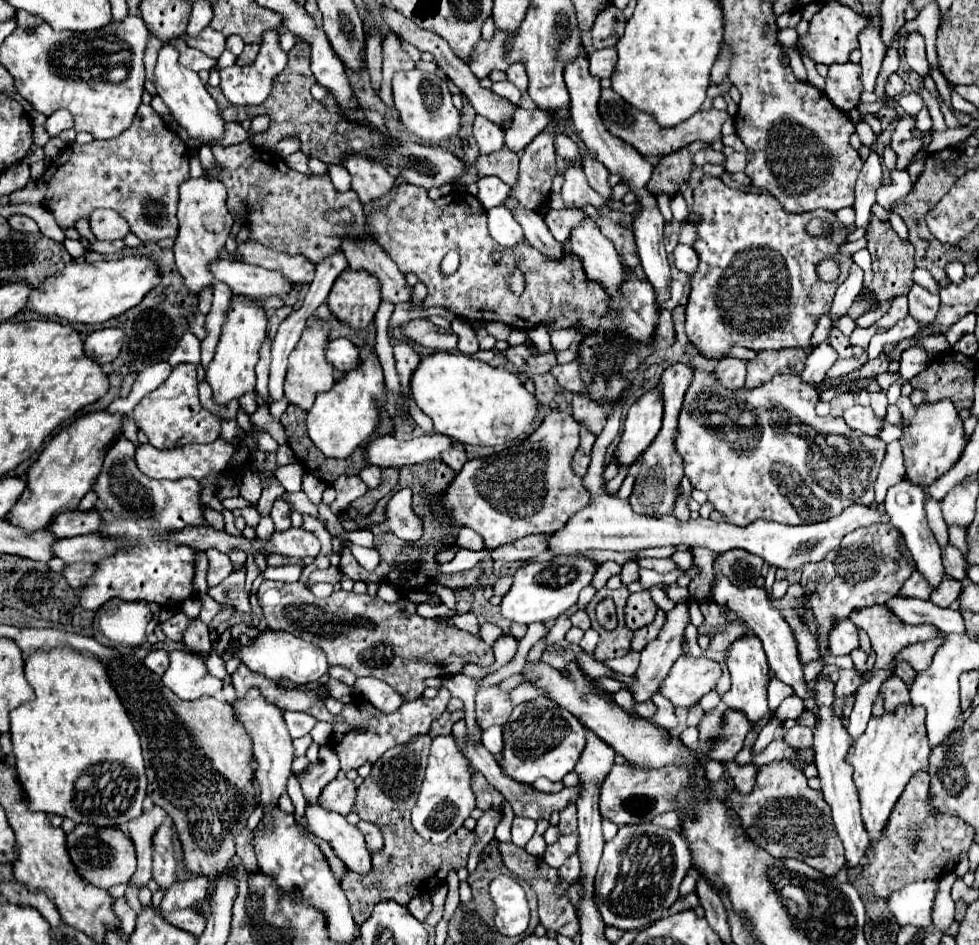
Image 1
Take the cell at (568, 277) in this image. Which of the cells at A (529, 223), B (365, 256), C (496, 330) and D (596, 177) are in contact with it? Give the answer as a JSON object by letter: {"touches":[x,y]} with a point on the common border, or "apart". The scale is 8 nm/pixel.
{"A":{"touches":[543,251]},"B":{"touches":[389,256]},"C":{"touches":[499,322]},"D":"apart"}

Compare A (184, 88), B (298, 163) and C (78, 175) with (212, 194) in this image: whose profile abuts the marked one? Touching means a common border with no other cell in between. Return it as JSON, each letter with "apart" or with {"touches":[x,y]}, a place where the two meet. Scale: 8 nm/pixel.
{"A":"apart","B":"apart","C":{"touches":[177,206]}}

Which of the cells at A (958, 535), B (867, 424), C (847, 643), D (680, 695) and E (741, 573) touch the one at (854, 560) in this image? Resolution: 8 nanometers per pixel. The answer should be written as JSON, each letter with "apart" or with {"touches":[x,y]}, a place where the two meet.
{"A":"apart","B":"apart","C":{"touches":[831,632]},"D":"apart","E":"apart"}

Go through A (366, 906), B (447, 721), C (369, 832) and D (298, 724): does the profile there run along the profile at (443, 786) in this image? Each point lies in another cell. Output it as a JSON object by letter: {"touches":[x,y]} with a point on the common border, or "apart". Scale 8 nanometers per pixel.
{"A":{"touches":[415,802]},"B":{"touches":[441,735]},"C":"apart","D":"apart"}

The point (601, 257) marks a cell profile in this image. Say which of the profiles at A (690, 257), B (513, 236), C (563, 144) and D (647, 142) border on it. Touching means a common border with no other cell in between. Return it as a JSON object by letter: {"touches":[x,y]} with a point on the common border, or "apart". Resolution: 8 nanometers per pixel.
{"A":"apart","B":"apart","C":"apart","D":"apart"}

